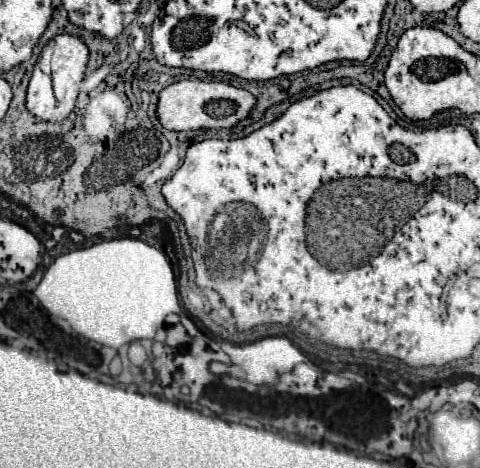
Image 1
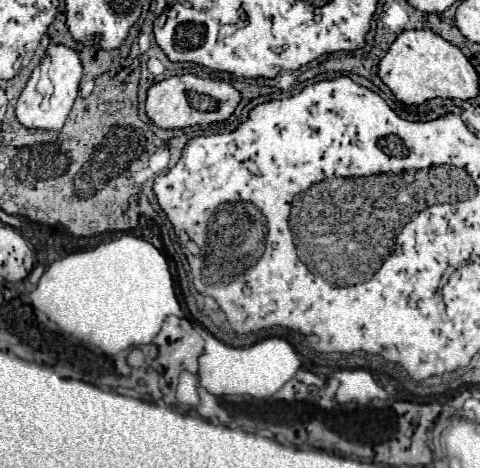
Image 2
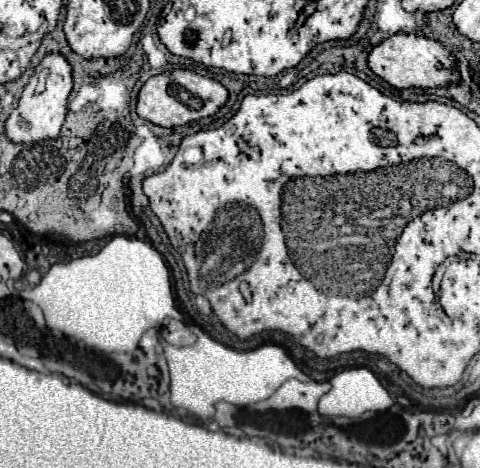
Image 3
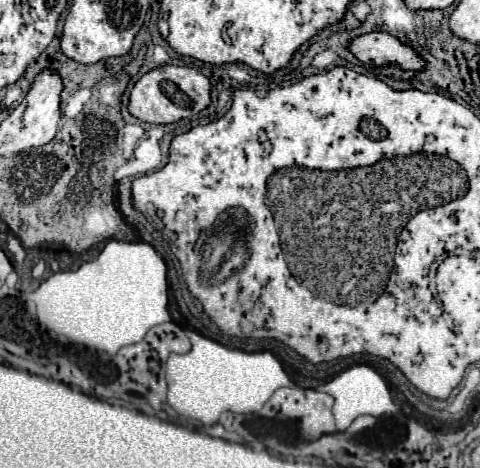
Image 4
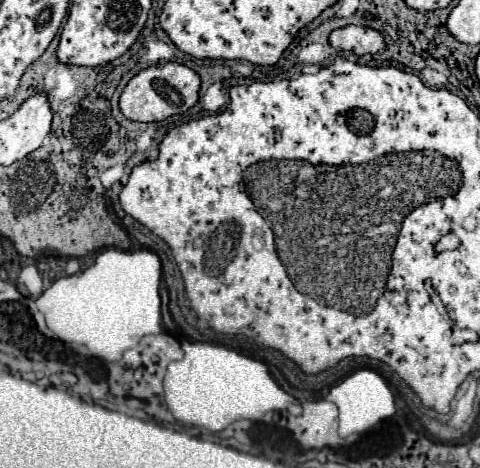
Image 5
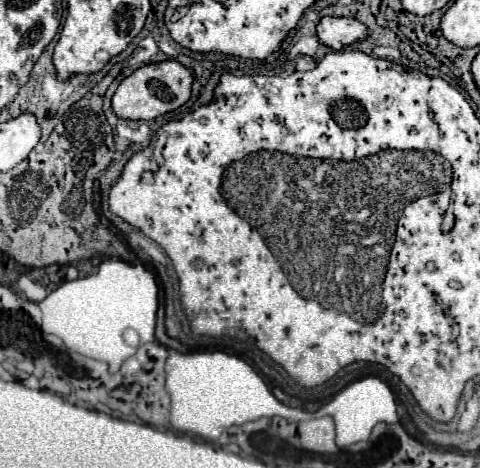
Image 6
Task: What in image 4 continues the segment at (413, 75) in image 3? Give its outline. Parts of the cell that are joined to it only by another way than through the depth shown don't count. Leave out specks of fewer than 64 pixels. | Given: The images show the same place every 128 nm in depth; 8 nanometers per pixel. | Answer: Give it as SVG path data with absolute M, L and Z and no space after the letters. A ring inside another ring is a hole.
M368 32L356 36L348 42L348 50L366 66L386 66L400 64L406 70L422 70L424 60L418 52L388 32Z

